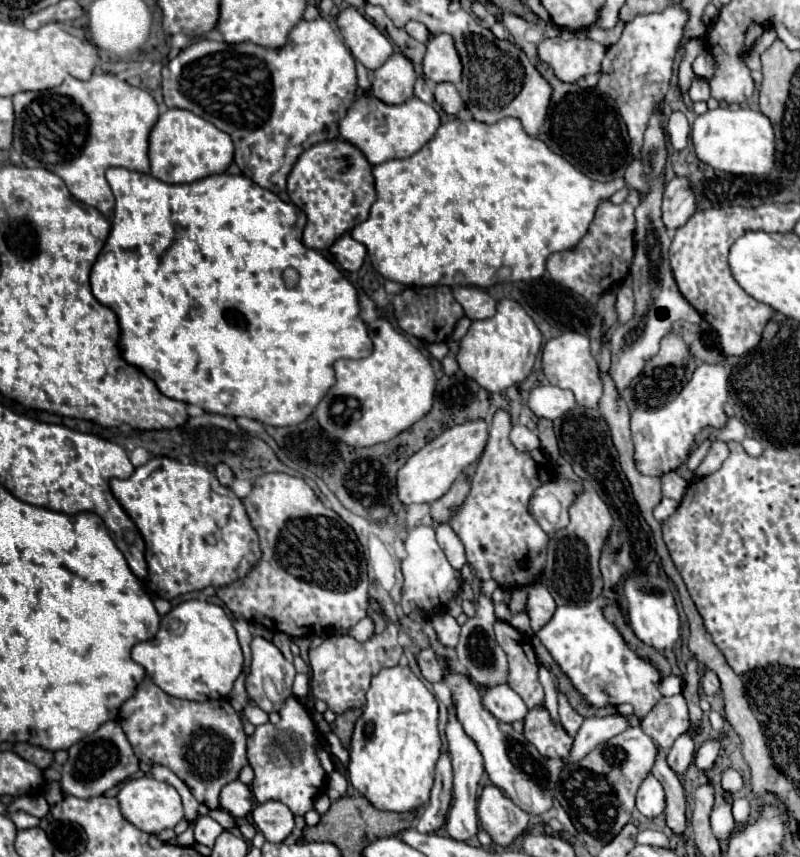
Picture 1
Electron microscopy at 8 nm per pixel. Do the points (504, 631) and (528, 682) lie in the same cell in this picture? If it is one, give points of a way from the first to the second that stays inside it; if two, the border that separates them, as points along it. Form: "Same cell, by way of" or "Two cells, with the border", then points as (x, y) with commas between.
Same cell, by way of (510, 643), (529, 671)

